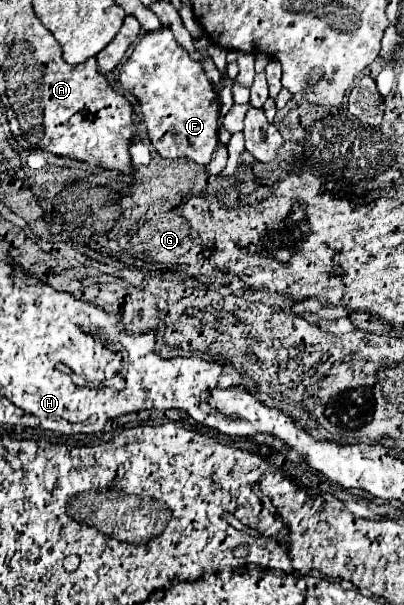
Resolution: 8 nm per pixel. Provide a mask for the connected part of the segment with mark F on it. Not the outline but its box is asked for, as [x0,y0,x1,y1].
[118,28,220,166]

